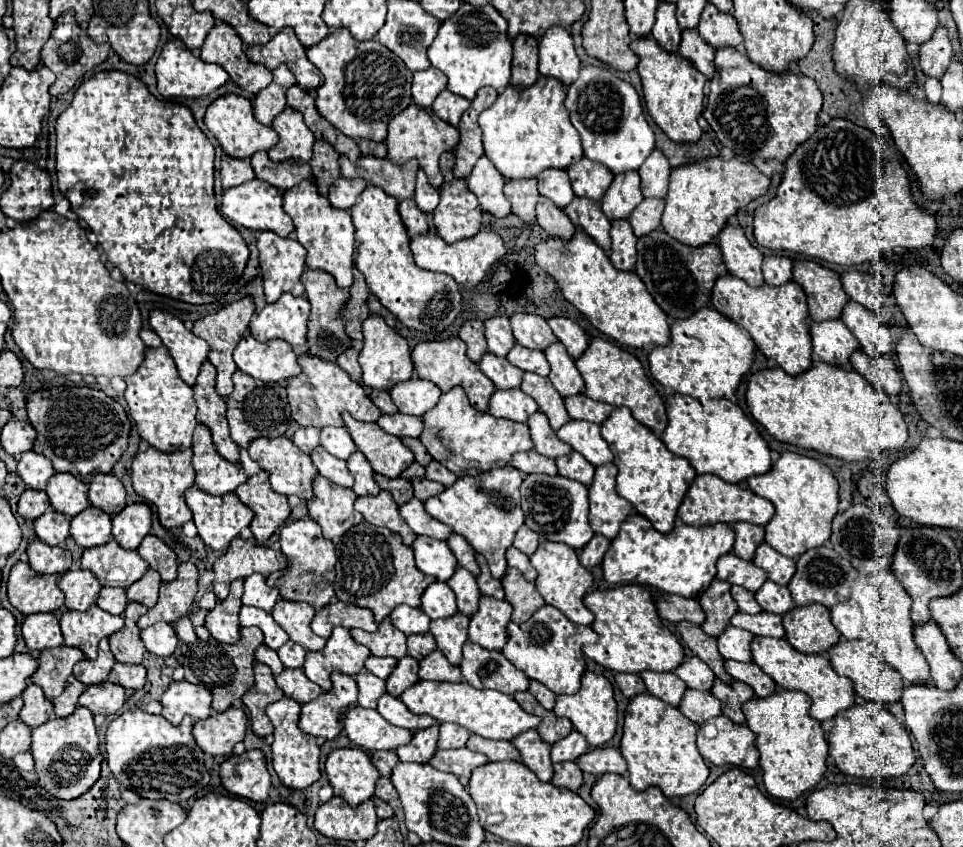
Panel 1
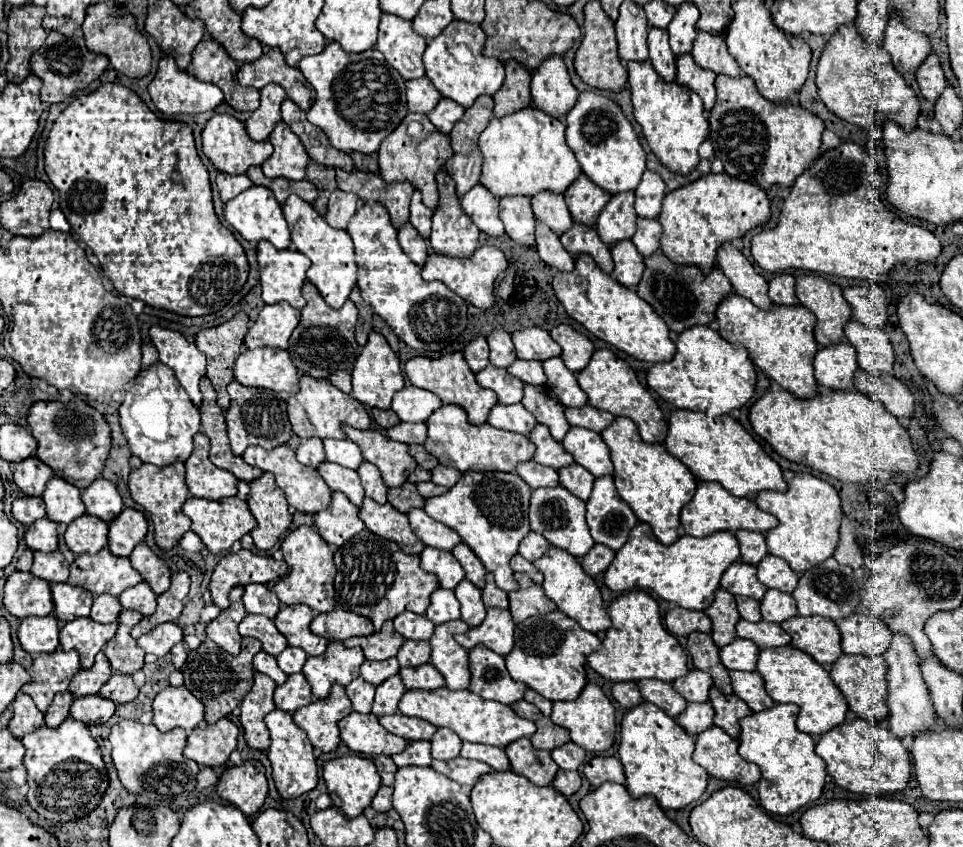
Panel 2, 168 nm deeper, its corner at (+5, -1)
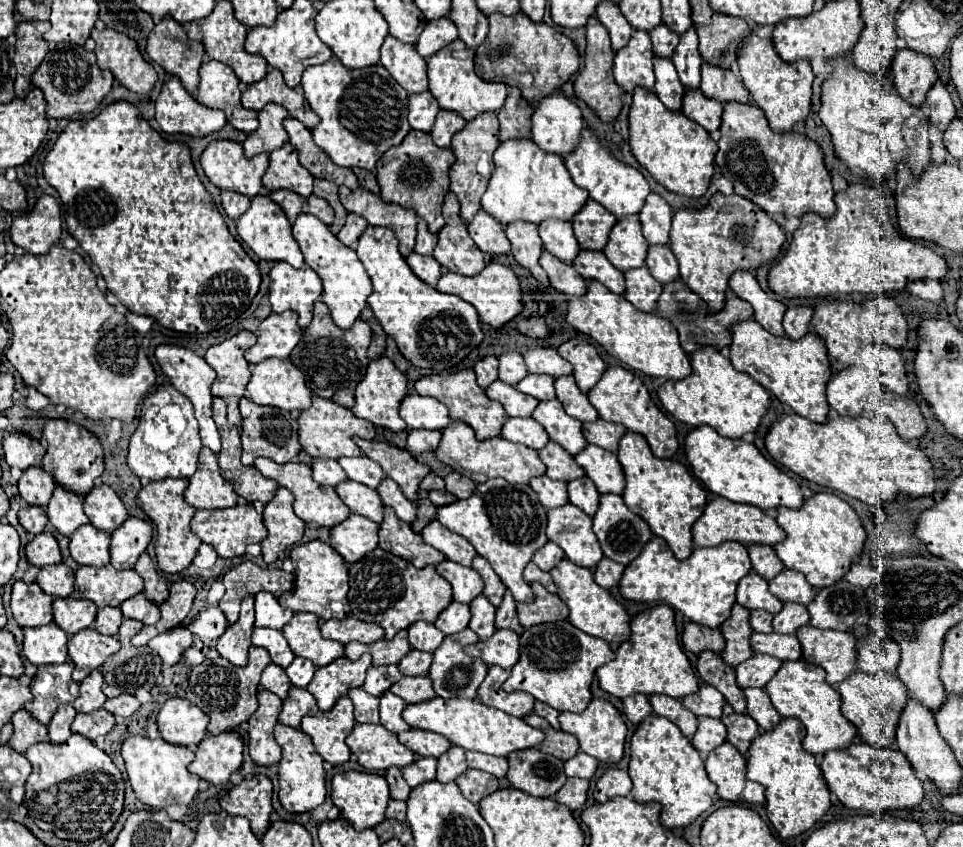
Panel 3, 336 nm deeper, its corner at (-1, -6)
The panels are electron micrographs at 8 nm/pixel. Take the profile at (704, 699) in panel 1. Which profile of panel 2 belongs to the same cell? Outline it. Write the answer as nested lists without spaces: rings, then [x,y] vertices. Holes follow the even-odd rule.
[[[689,703],[687,709],[677,717],[677,723],[691,735],[697,737],[705,729],[713,727],[713,707],[709,703]]]

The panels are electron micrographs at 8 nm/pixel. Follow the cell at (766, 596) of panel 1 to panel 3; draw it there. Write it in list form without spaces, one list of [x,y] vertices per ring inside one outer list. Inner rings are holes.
[[[785,602],[781,612],[773,618],[773,630],[779,634],[795,634],[797,628],[809,624],[809,612],[803,604]]]

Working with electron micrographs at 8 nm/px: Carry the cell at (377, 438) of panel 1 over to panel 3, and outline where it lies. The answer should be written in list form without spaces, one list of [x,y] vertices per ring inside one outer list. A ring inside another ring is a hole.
[[[355,436],[355,444],[359,444],[361,452],[375,460],[387,478],[395,480],[401,488],[401,492],[415,502],[417,500],[417,488],[419,482],[431,472],[425,464],[419,464],[407,450],[401,450],[389,442],[379,440],[363,440]]]

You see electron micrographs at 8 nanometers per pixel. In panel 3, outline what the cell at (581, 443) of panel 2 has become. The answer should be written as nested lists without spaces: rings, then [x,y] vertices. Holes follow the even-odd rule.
[[[587,444],[579,454],[575,454],[575,462],[595,482],[601,494],[623,492],[623,486],[625,486],[623,468],[613,452],[607,452],[605,448],[599,448],[597,444]]]

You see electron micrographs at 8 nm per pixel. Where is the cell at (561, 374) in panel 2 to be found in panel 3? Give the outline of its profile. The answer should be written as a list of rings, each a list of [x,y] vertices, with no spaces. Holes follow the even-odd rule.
[[[559,376],[555,380],[557,400],[563,404],[565,412],[581,422],[593,422],[599,418],[593,404],[587,400],[587,396],[577,388],[573,376]]]

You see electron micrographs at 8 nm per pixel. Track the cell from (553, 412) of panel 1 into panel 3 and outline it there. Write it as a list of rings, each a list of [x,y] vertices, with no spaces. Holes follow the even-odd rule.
[[[557,398],[541,400],[533,412],[533,418],[547,430],[549,438],[561,444],[571,456],[575,456],[587,444],[581,432],[581,422],[569,416]]]

